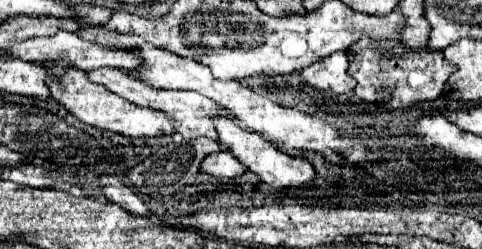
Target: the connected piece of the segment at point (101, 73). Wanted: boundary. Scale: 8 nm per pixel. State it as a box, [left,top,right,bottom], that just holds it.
[89,67,247,141]

